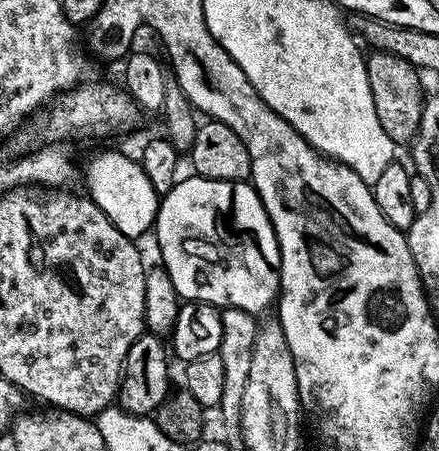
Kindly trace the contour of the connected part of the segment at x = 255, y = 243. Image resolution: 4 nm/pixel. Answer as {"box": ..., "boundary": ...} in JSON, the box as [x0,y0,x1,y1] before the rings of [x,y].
{"box":[153,176,279,316],"boundary":[[[198,176],[191,178],[180,177],[175,183],[175,187],[168,194],[162,195],[159,203],[159,211],[155,217],[153,235],[159,241],[159,254],[163,257],[161,266],[167,272],[173,282],[180,299],[189,302],[208,302],[211,306],[220,308],[230,308],[233,310],[244,310],[256,316],[262,315],[261,312],[267,305],[276,301],[279,292],[279,241],[275,235],[273,224],[263,207],[263,201],[259,199],[250,181],[246,182],[226,182],[225,180],[209,180]]]}

